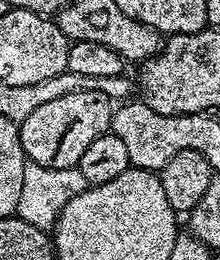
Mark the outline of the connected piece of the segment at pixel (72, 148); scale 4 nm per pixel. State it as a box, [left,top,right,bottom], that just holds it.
[19,90,112,170]

